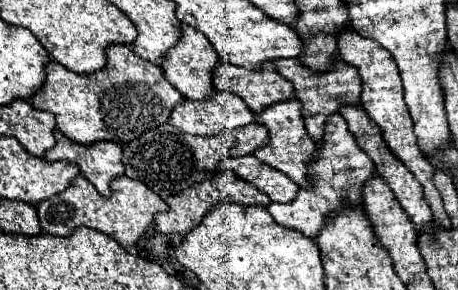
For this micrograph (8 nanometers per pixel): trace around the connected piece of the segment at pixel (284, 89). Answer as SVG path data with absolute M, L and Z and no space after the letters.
M221 62L213 70L213 86L217 90L231 90L243 98L243 102L255 112L263 112L265 106L289 98L293 94L291 82L281 78L275 64L261 66L261 70L245 70L231 62Z

